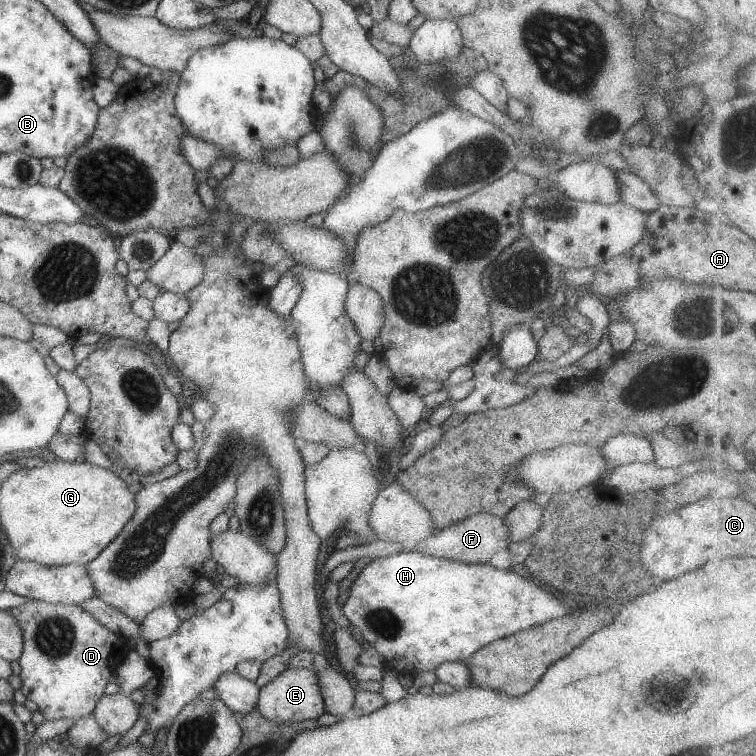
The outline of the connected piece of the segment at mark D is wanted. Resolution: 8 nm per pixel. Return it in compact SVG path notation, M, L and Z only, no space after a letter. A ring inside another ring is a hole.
M23 602L6 610L15 617L22 634L19 690L33 700L44 720L80 719L94 709L118 662L129 650L125 638L99 624L76 605Z

